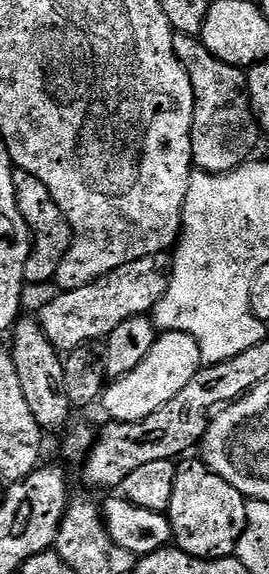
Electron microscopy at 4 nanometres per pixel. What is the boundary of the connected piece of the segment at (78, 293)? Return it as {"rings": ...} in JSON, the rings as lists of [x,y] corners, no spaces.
{"rings":[[[166,256],[137,259],[117,267],[106,277],[98,277],[92,285],[56,292],[56,297],[43,310],[38,310],[37,316],[47,338],[60,354],[66,355],[82,345],[102,342],[125,319],[150,314],[165,295],[168,280]]]}

